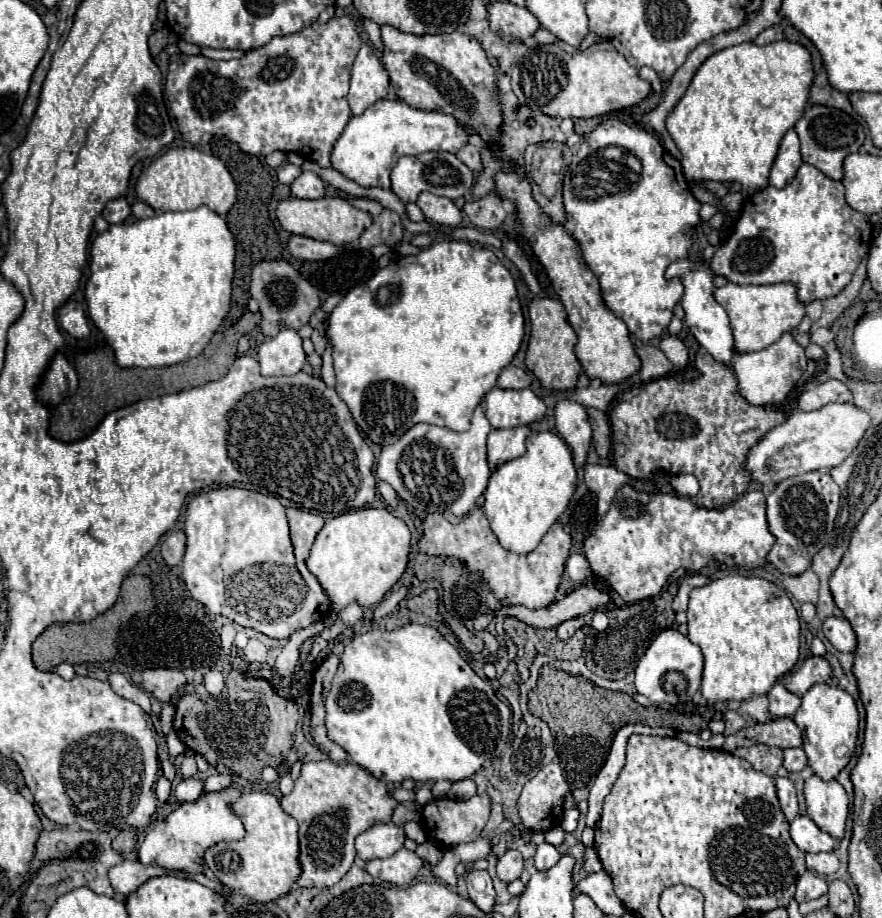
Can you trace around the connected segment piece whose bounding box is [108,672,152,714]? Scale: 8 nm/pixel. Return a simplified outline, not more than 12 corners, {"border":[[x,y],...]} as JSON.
{"border":[[110,674],[112,690],[152,714],[150,698],[122,674]]}

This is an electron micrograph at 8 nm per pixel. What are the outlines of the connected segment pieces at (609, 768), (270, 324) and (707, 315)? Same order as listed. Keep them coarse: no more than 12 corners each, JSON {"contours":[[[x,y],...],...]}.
{"contours":[[[646,724],[622,726],[610,746],[588,796],[586,826],[600,818],[608,796],[620,770],[632,734],[676,736],[672,728]],[[258,262],[250,296],[266,338],[298,330],[318,288],[288,262]],[[692,256],[664,274],[684,286],[684,322],[728,364],[730,320],[712,294],[712,272]]]}

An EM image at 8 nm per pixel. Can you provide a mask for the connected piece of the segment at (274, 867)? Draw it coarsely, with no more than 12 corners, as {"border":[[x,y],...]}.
{"border":[[276,796],[230,808],[242,840],[204,864],[236,894],[272,902],[300,874],[298,824]]}

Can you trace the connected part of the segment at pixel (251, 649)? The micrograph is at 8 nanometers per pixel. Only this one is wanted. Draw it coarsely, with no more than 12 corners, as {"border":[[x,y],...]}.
{"border":[[250,638],[244,648],[248,664],[266,664],[268,650],[260,640]]}

